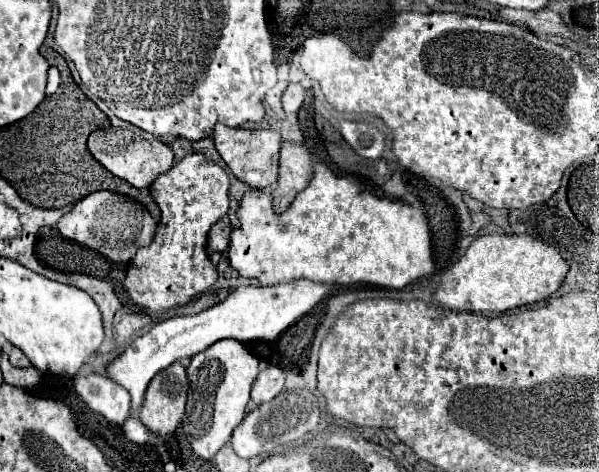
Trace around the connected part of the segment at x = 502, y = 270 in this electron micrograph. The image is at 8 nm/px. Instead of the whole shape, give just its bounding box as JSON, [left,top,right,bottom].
[434,234,570,312]

